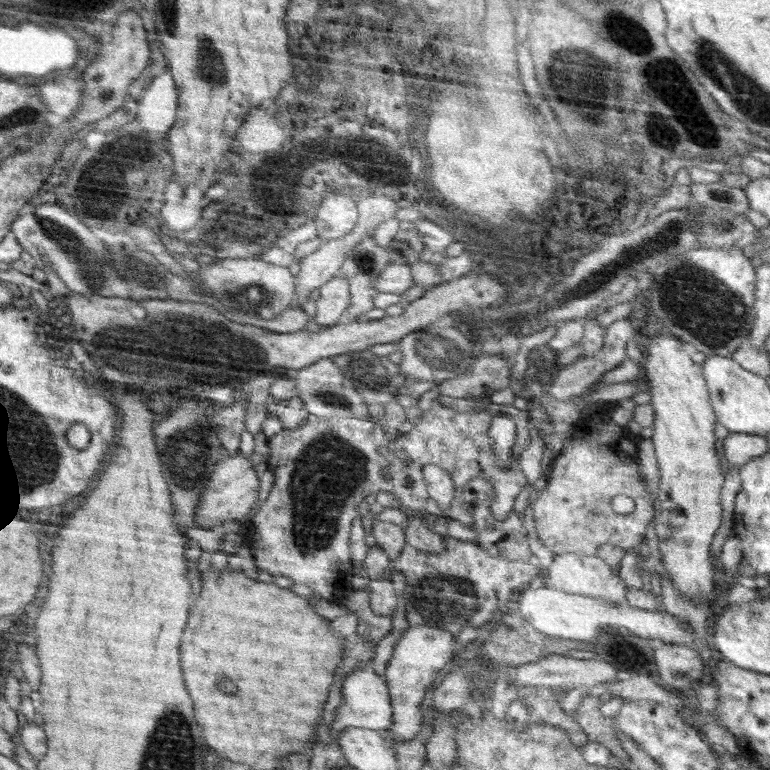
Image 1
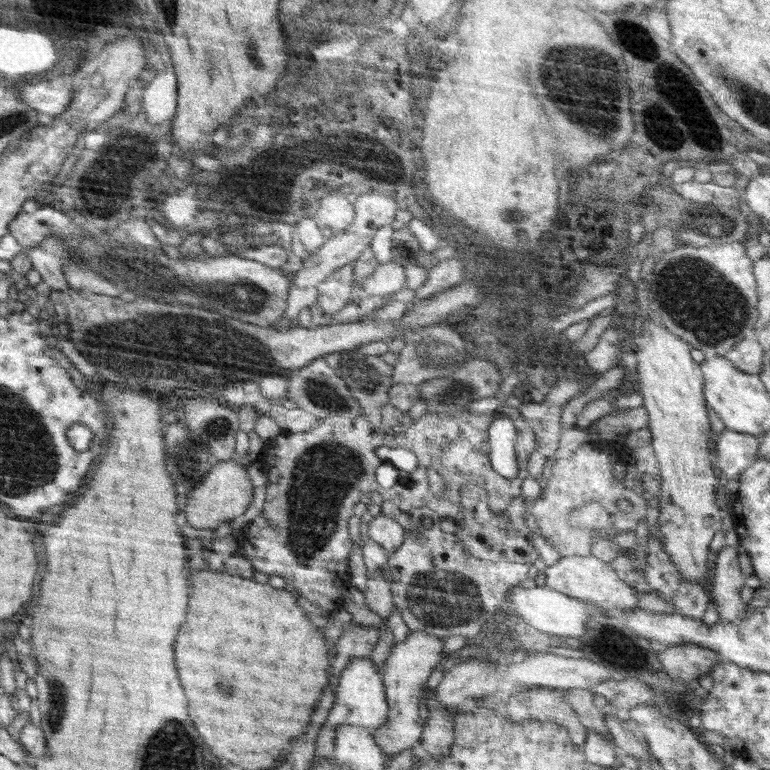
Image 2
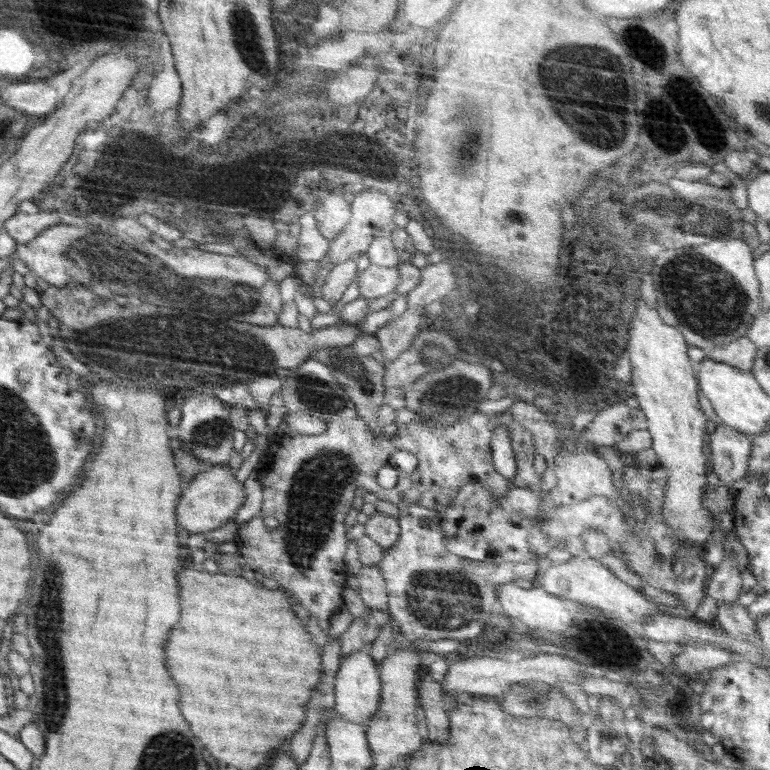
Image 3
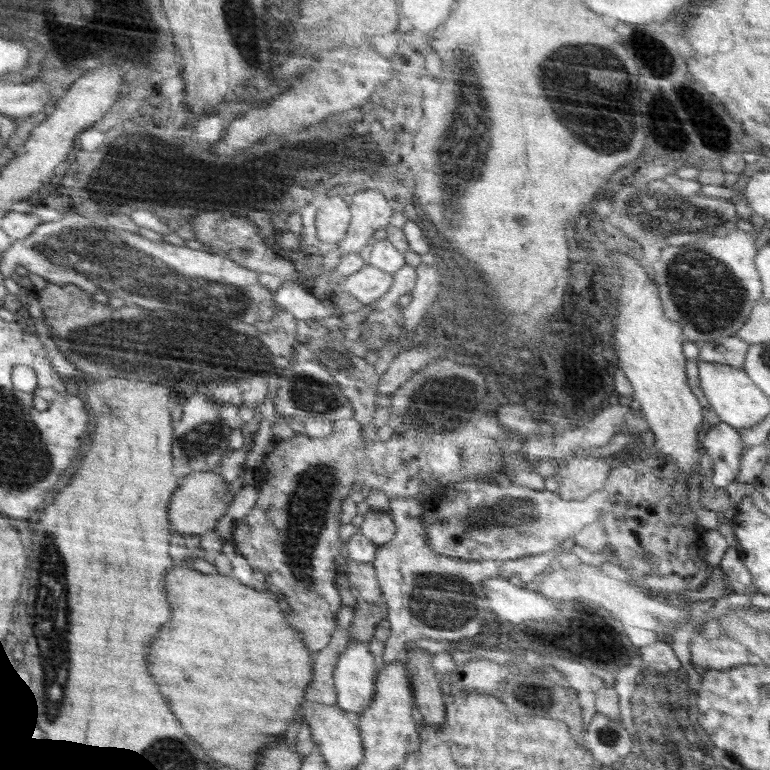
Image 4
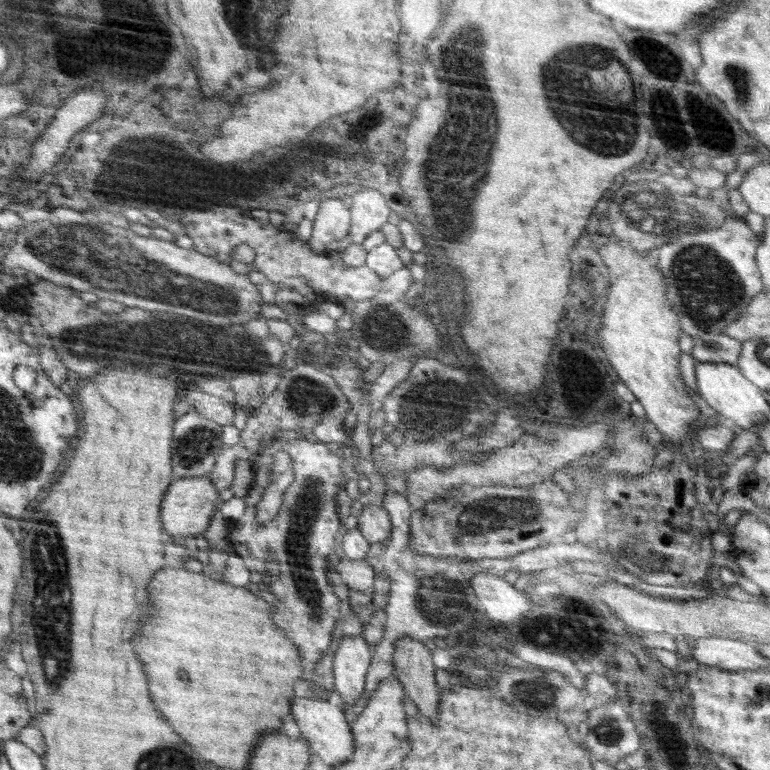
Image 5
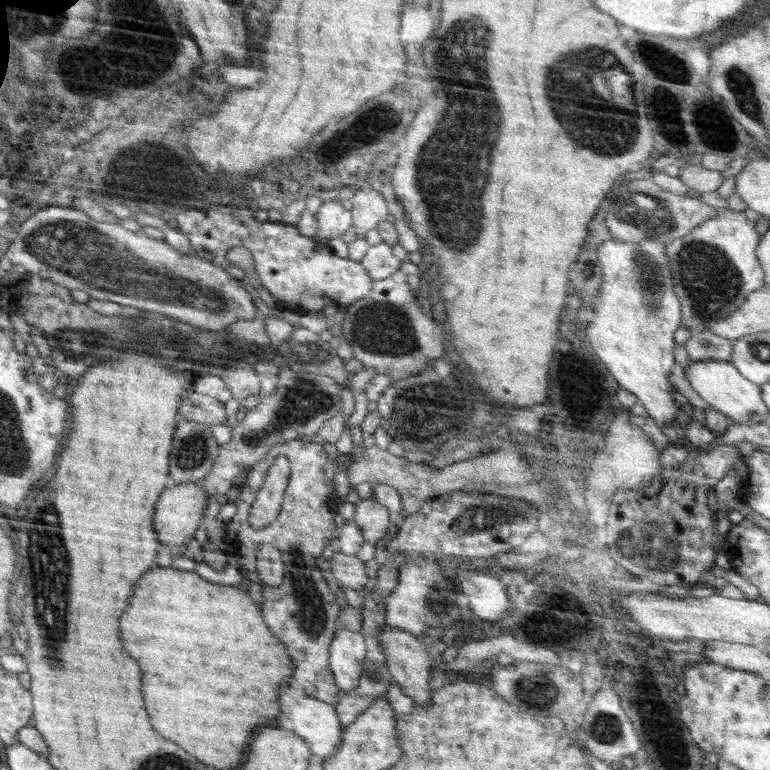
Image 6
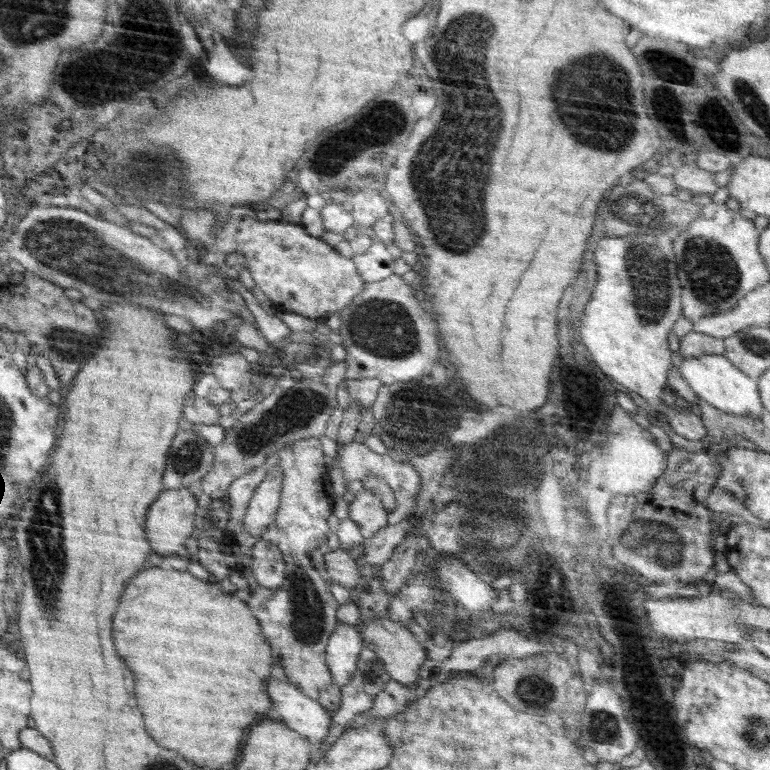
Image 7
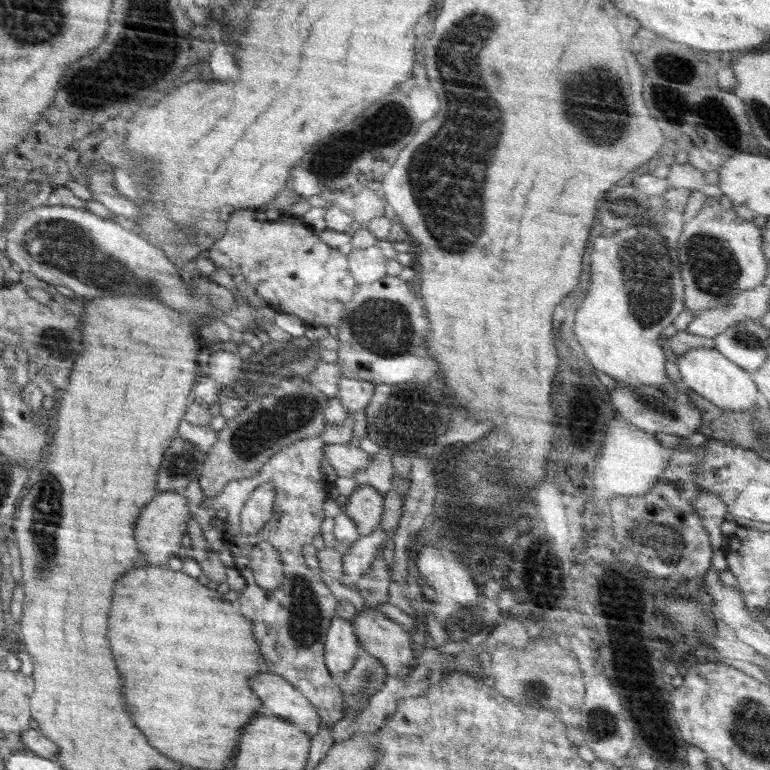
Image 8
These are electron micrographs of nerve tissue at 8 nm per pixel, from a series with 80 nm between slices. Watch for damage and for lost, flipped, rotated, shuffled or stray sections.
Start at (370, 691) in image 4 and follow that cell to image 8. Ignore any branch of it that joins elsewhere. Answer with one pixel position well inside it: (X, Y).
(342, 647)

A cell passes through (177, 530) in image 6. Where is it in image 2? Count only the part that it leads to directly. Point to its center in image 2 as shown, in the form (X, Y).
(226, 493)

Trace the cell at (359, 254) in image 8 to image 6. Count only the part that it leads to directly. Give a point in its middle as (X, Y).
(380, 262)

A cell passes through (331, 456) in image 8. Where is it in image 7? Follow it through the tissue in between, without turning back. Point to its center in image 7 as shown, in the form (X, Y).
(357, 462)

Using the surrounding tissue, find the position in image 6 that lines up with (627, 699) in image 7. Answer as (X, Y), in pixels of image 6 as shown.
(627, 699)

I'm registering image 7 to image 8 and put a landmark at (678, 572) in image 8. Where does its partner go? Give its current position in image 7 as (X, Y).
(678, 572)

